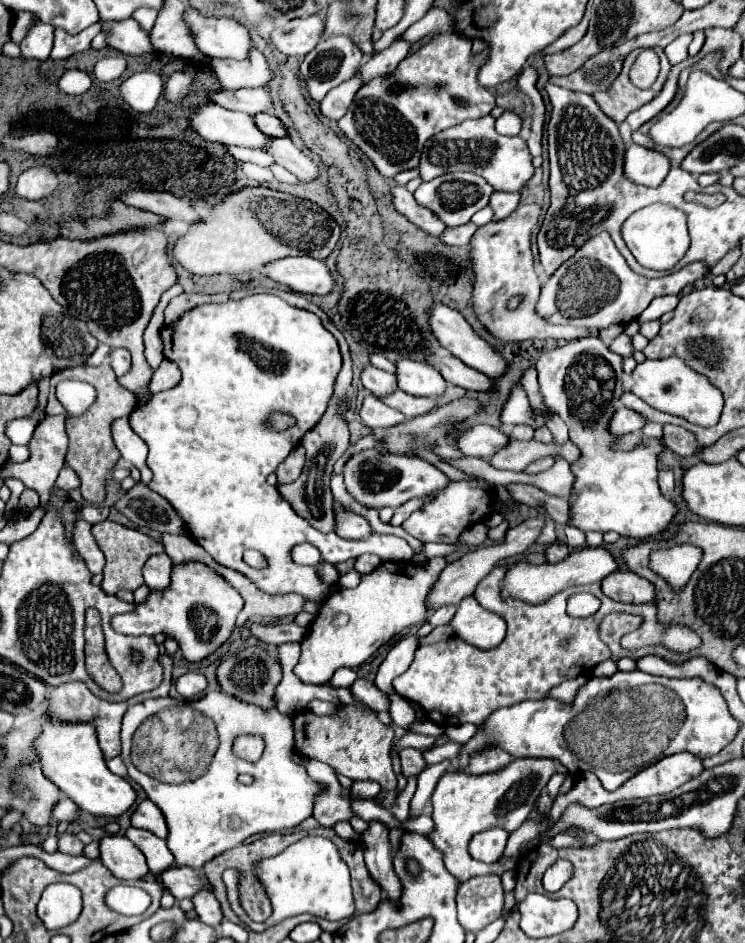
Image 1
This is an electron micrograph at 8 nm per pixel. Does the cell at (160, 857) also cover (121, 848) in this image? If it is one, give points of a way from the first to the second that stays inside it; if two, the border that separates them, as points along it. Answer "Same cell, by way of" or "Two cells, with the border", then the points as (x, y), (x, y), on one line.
Two cells, with the border (125, 836), (144, 853), (149, 872)

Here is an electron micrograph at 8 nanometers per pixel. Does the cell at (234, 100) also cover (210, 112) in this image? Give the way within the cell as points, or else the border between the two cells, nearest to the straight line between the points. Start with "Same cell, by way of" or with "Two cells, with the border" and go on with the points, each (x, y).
Two cells, with the border (210, 101), (217, 103), (218, 105), (225, 107), (226, 109), (230, 109), (230, 111), (242, 112), (254, 118)

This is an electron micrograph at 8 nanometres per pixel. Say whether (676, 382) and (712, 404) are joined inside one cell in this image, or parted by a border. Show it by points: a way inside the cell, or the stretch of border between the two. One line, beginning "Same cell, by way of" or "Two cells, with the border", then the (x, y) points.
Same cell, by way of (690, 401)

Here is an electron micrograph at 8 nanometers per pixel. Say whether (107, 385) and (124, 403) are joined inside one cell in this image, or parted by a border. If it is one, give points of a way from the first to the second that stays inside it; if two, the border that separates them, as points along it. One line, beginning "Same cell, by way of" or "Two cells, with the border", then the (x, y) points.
Same cell, by way of (116, 395)

